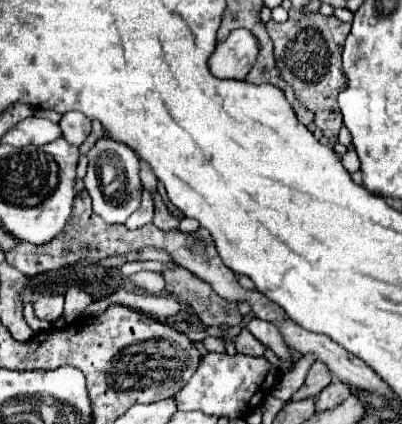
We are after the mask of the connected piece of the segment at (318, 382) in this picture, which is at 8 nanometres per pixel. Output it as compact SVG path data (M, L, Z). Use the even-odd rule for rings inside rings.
M316 361L316 363L310 367L304 385L294 393L292 401L300 401L300 399L308 399L308 397L316 397L326 385L330 385L330 381L332 381L332 377L330 377L328 367L326 367L324 363L320 363L320 361Z

